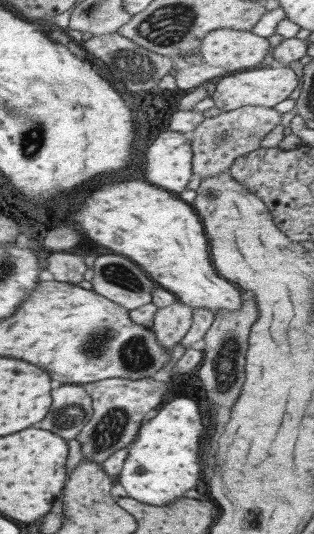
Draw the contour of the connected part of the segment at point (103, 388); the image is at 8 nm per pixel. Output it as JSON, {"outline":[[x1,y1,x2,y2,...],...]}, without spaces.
{"outline":[[114,377,90,384,82,384,85,391,92,397,92,418,87,425,77,434,76,439,81,443,82,457,102,464,117,449,129,445,141,427,141,421,149,411,155,411,163,395,167,393,167,382,157,381,153,377,143,379,125,379]]}

